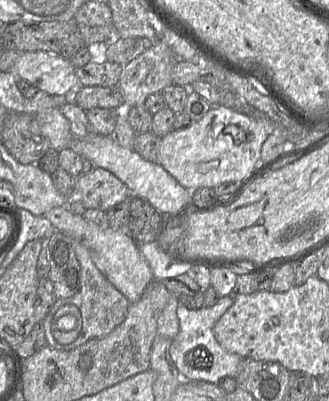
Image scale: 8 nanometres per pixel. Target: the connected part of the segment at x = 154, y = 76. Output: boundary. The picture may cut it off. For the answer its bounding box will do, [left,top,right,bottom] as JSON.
[117,41,175,107]

